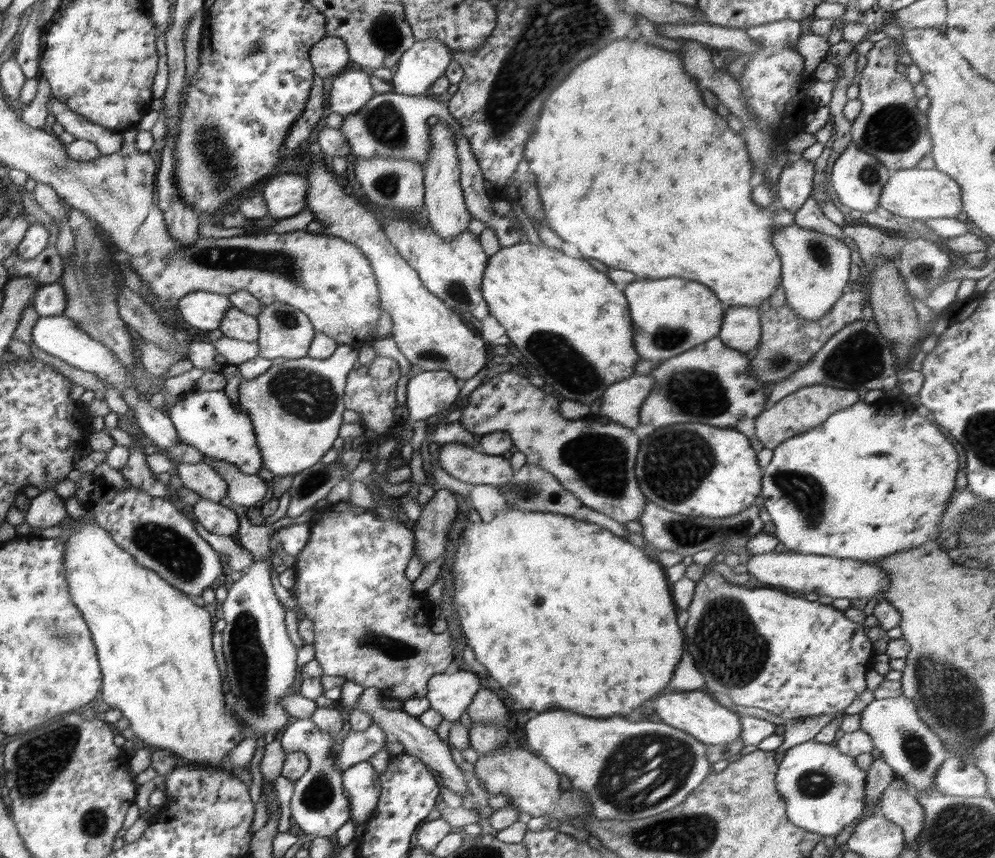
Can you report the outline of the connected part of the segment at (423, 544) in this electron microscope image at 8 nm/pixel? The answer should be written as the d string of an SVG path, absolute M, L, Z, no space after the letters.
M436 487L436 494L425 505L414 527L415 552L425 569L445 551L448 527L455 520L458 504L450 490Z

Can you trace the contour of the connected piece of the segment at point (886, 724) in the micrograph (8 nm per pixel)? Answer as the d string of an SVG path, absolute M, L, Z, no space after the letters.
M900 695L895 698L874 699L865 707L860 717L860 729L870 735L874 749L880 750L894 774L898 774L918 792L936 789L934 776L948 758L948 752L942 740L918 717L916 706L910 698Z

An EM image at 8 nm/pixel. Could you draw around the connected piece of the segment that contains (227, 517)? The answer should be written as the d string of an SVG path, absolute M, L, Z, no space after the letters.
M201 498L194 505L194 516L208 532L220 536L231 536L240 528L236 512L212 500Z

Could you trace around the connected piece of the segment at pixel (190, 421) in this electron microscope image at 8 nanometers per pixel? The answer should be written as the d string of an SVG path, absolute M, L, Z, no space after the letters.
M190 390L177 397L176 404L169 412L179 440L200 450L204 457L232 464L243 474L258 475L263 468L252 419L242 406L232 404L224 390L203 392Z

